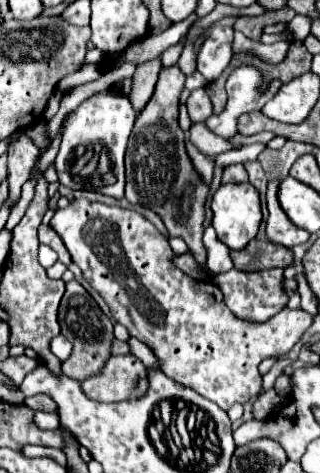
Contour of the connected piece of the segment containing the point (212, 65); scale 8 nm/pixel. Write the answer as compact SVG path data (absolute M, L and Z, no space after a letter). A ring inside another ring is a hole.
M211 27L197 55L197 71L211 83L223 73L233 57L233 29Z

